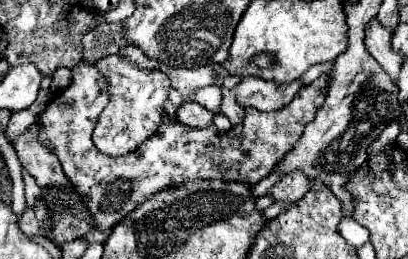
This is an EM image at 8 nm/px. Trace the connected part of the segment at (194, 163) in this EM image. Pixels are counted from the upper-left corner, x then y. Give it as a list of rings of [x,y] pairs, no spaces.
[[[82,60],[72,68],[70,86],[62,94],[54,94],[46,110],[40,114],[38,140],[58,154],[66,178],[74,190],[86,198],[86,206],[90,206],[90,212],[94,214],[94,228],[108,232],[148,196],[154,196],[156,190],[164,190],[166,186],[214,178],[256,184],[266,178],[282,156],[294,148],[304,126],[314,120],[316,110],[324,102],[328,80],[330,72],[320,74],[294,96],[290,106],[284,106],[282,110],[260,112],[244,108],[244,122],[224,134],[220,134],[214,124],[208,128],[190,128],[178,118],[172,120],[162,112],[162,126],[142,142],[142,146],[122,158],[110,158],[92,142],[92,130],[108,102],[108,82],[102,78],[102,72],[94,62]]]

